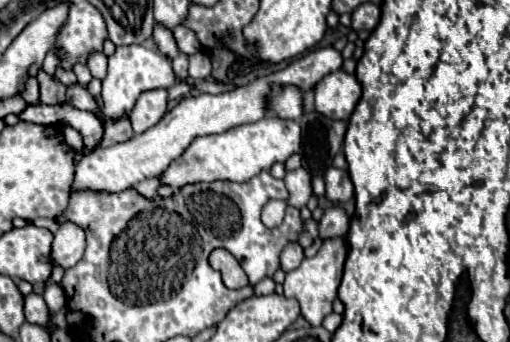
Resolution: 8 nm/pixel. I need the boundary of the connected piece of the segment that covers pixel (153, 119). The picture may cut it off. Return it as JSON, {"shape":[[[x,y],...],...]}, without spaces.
{"shape":[[[166,89],[146,91],[144,95],[140,95],[140,99],[136,101],[130,113],[130,123],[134,127],[134,133],[144,133],[146,129],[154,127],[162,119],[162,115],[168,111],[166,103],[168,103]]]}

